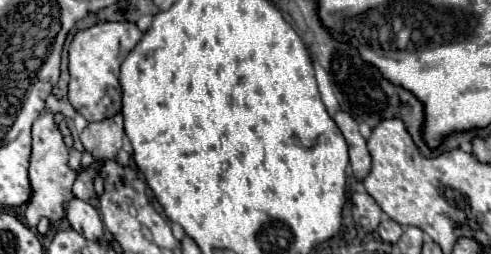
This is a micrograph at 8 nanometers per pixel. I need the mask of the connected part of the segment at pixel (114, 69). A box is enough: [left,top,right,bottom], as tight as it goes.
[69,21,143,121]

